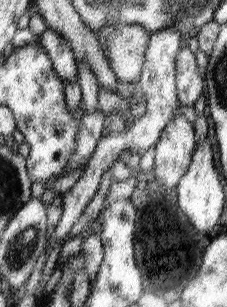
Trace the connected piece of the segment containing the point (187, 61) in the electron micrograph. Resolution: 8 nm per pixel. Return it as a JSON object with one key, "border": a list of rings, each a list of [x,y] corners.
{"border":[[[182,46],[176,57],[176,89],[183,105],[194,105],[198,97],[205,93],[205,77],[197,67],[195,54],[187,46]]]}

